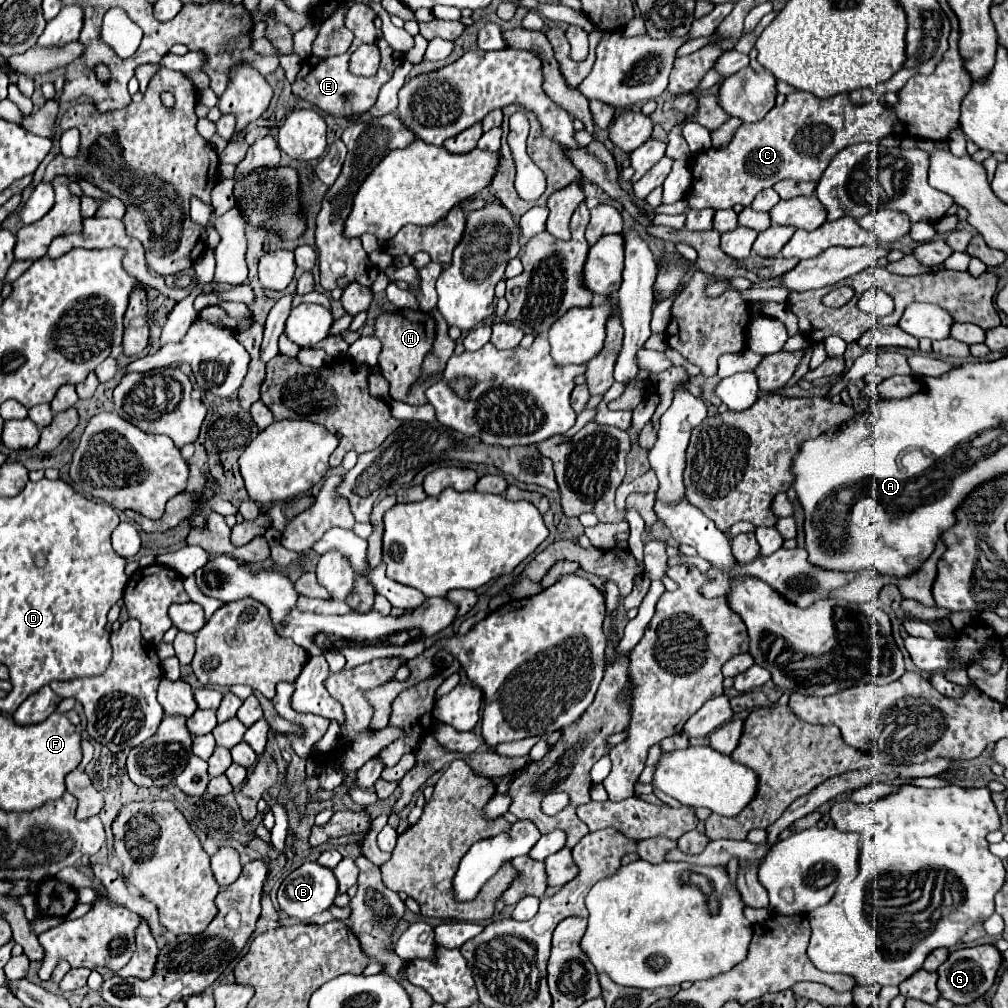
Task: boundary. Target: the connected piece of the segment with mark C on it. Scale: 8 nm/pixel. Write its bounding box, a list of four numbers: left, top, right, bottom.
[689,30,971,208]

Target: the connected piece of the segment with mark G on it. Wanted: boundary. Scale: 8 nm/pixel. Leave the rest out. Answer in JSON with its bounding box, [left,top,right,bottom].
[923,944,1001,1004]

